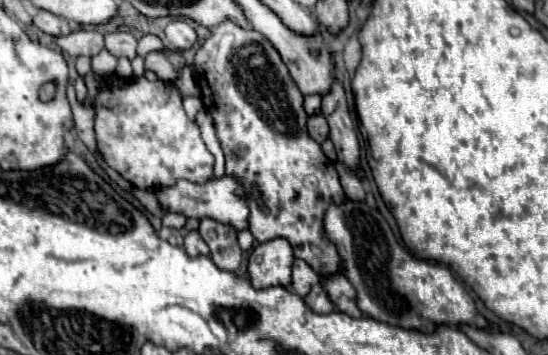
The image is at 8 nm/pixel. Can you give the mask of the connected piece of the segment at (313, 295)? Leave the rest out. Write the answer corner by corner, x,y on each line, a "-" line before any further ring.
316,284
316,286
310,290
310,294
304,298
304,302
306,302
306,306
308,306
312,312
318,312
318,314
328,314
328,312
334,310
334,304
328,300
322,284

